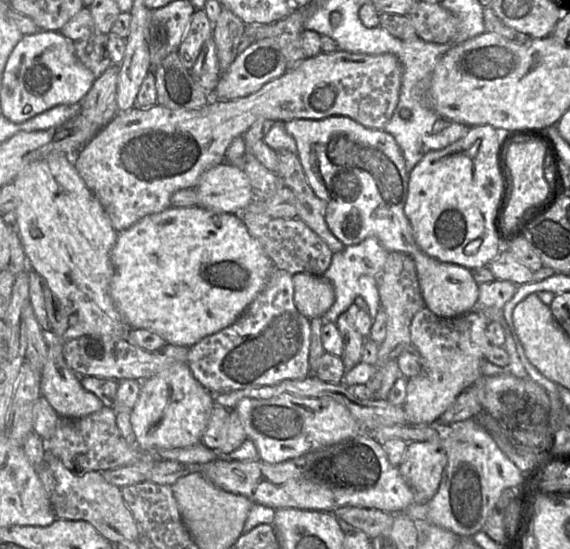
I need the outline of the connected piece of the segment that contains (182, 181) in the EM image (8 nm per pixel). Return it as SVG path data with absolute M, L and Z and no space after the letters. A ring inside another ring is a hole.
M337 50L334 53L321 52L315 57L306 57L306 59L298 63L295 67L287 70L282 76L263 85L257 92L246 97L235 100L212 99L206 106L197 110L170 109L155 104L149 108L138 108L135 106L128 111L118 112L118 114L116 114L110 122L108 122L108 124L76 154L76 156L72 157L73 163L80 177L104 208L114 229L119 233L131 227L141 218L150 214L162 212L169 208L171 206L170 198L177 190L195 188L200 177L206 170L225 162L225 153L232 140L238 136L242 136L258 119L287 122L292 119L324 119L330 116L346 116L367 128L384 129L384 126L391 119L394 110L398 105L402 76L402 63L394 54L367 55L350 53L342 50Z

